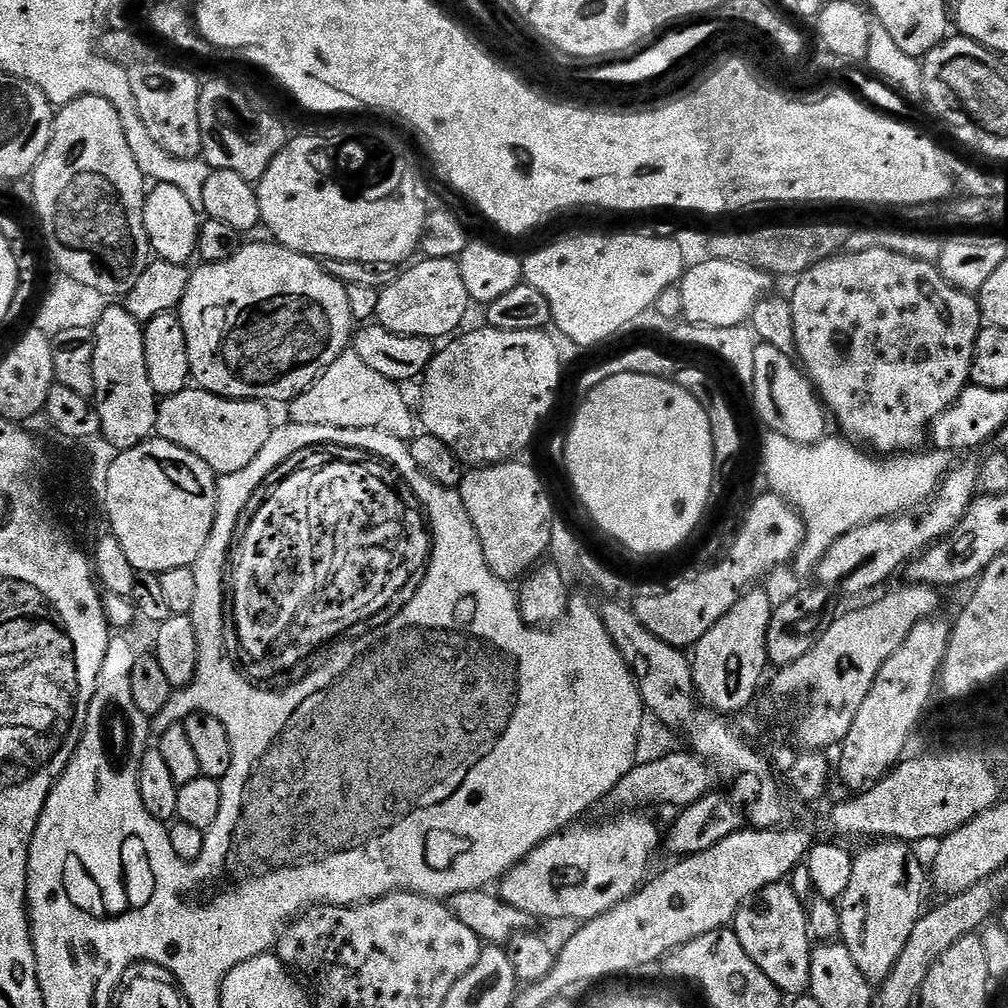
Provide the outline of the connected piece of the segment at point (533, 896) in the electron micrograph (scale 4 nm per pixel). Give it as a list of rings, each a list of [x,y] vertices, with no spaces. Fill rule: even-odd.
[[[616,814],[611,818],[604,818],[601,824],[588,824],[585,828],[581,826],[572,826],[567,830],[552,836],[548,840],[544,840],[540,845],[532,851],[525,860],[521,860],[520,863],[515,864],[510,871],[499,881],[498,895],[501,900],[505,900],[510,906],[514,906],[514,910],[522,910],[526,914],[530,914],[537,921],[540,920],[576,920],[575,922],[583,922],[586,920],[593,920],[598,918],[602,914],[606,914],[606,910],[610,910],[614,906],[618,906],[628,896],[633,896],[637,888],[641,887],[645,883],[648,872],[648,859],[652,856],[652,851],[656,847],[661,847],[662,844],[662,832],[656,829],[654,821],[648,817],[648,814]]]

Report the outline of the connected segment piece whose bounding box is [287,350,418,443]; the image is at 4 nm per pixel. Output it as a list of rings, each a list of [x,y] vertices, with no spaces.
[[[349,350],[340,355],[307,391],[289,401],[288,418],[296,425],[380,429],[407,443],[414,440],[417,435],[418,420],[415,411],[410,411],[399,388],[401,387],[395,381],[375,373],[355,350]]]

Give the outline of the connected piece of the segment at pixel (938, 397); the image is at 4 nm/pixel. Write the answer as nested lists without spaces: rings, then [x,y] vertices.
[[[871,248],[861,252],[845,251],[843,254],[831,256],[828,260],[818,262],[810,270],[803,272],[795,284],[796,289],[790,292],[790,299],[794,310],[796,356],[808,379],[811,380],[813,388],[824,401],[825,409],[834,417],[835,423],[836,420],[840,423],[841,430],[845,432],[841,433],[873,453],[876,451],[912,454],[923,449],[929,443],[929,429],[932,423],[951,407],[962,394],[962,390],[969,387],[972,379],[974,346],[982,327],[979,299],[973,293],[964,292],[948,284],[933,261],[910,258],[906,254],[898,254],[894,250],[881,248]]]

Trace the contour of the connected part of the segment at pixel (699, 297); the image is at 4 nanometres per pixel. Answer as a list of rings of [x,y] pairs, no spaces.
[[[701,259],[701,264],[696,264],[687,269],[680,277],[678,285],[682,294],[682,316],[689,324],[702,326],[738,326],[748,324],[752,318],[754,306],[773,291],[773,277],[767,272],[758,270],[754,266],[742,266],[742,262],[722,262],[721,260]]]

